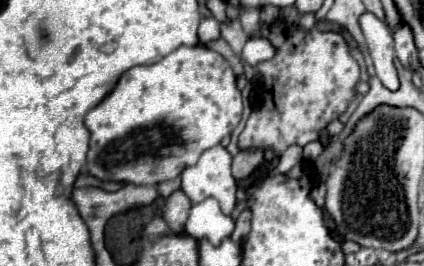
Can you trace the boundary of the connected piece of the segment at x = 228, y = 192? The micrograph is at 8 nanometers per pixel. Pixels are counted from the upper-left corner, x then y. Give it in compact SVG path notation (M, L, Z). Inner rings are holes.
M222 146L206 150L200 160L182 172L182 192L198 204L200 198L216 198L226 216L236 206L236 180L230 172L232 156Z

